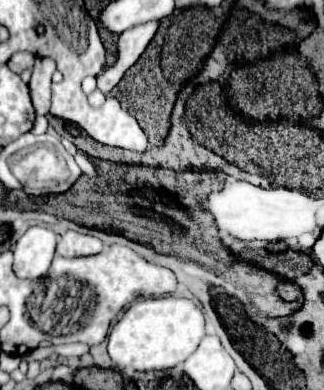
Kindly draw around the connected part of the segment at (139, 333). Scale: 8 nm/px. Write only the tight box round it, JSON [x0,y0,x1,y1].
[108,297,204,371]

